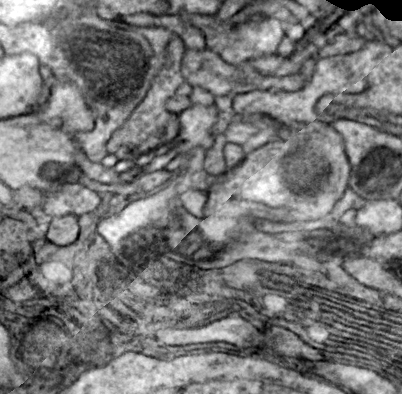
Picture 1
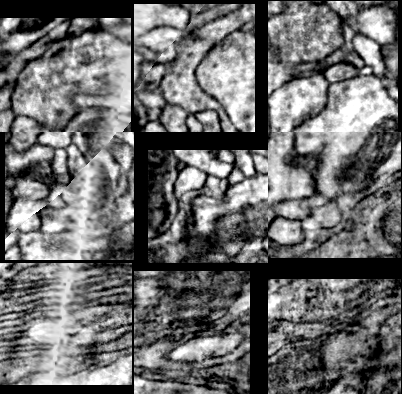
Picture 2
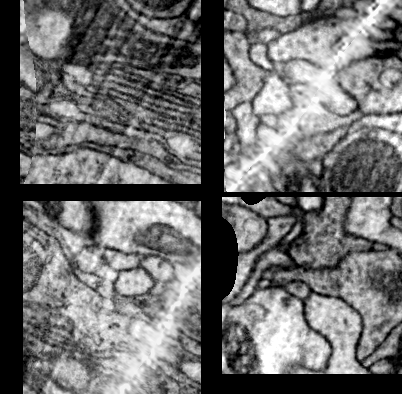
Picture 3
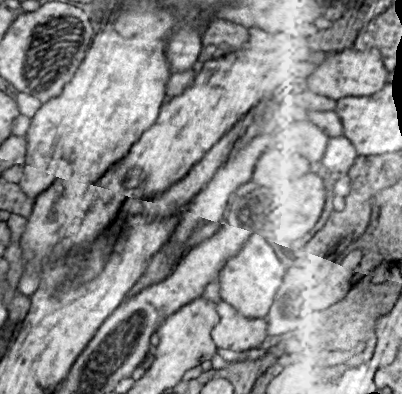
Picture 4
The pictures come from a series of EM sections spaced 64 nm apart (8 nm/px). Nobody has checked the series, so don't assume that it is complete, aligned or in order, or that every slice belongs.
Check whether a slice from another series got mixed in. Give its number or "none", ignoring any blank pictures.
4

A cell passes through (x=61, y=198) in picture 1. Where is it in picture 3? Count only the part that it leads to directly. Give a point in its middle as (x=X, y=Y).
(x=159, y=269)

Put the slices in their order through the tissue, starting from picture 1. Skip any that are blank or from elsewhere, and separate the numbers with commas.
1, 3, 2

